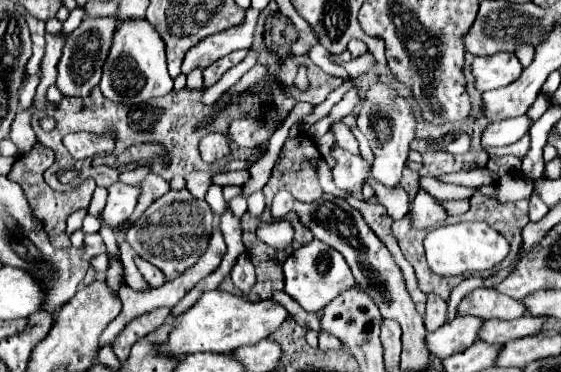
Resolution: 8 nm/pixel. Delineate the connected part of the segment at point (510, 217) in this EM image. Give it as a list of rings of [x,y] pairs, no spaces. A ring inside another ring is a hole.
[[[474,192],[470,198],[470,210],[460,220],[480,220],[504,234],[510,242],[508,260],[512,260],[518,254],[520,230],[528,224],[528,200],[500,202],[494,196]]]

